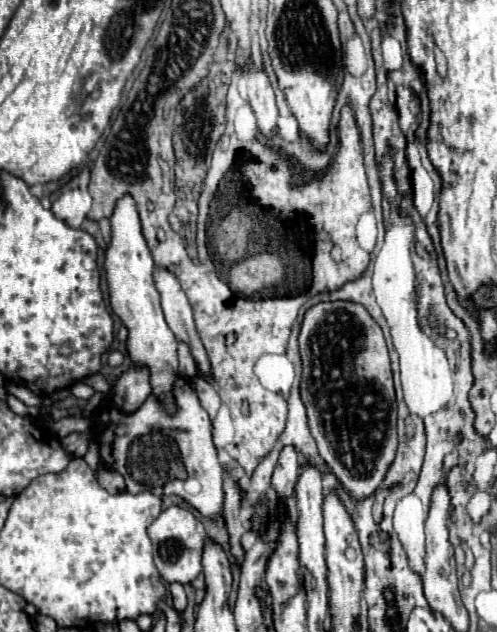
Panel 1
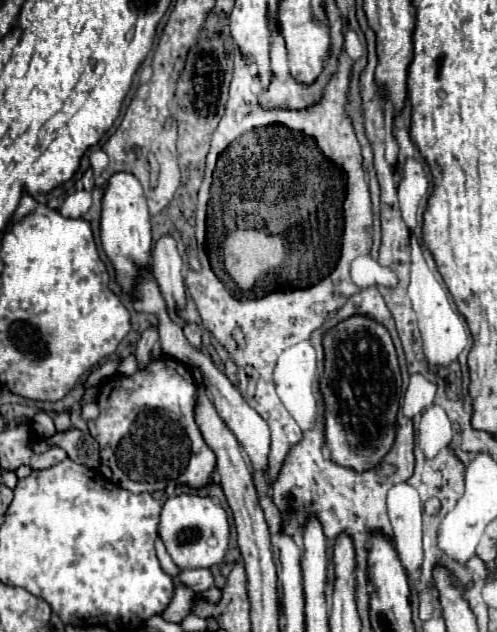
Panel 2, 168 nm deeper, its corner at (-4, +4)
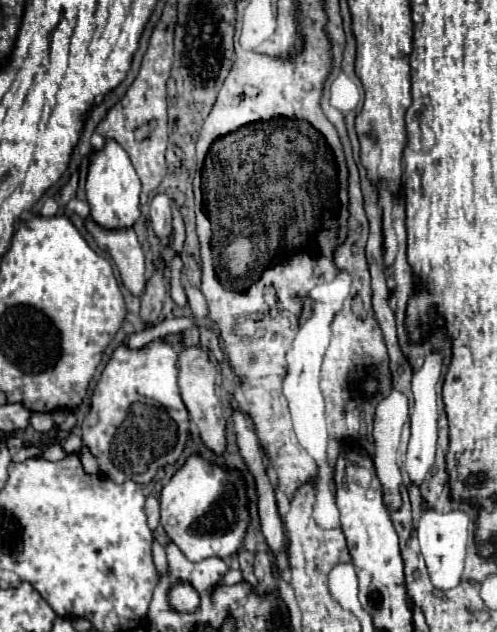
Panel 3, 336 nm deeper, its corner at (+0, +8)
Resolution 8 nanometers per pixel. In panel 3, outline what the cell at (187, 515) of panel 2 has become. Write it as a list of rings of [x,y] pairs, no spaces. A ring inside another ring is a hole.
[[[202,454],[188,456],[182,468],[162,488],[160,522],[168,538],[192,562],[200,562],[210,556],[228,558],[236,554],[246,538],[250,520],[246,480],[242,472],[210,464]]]

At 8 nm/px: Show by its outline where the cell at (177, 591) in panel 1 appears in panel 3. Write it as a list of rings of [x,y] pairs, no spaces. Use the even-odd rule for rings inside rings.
[[[150,494],[146,498],[146,506],[144,506],[144,512],[146,512],[146,518],[148,518],[148,526],[152,530],[156,530],[158,522],[160,522],[160,506],[158,506],[158,500]]]

